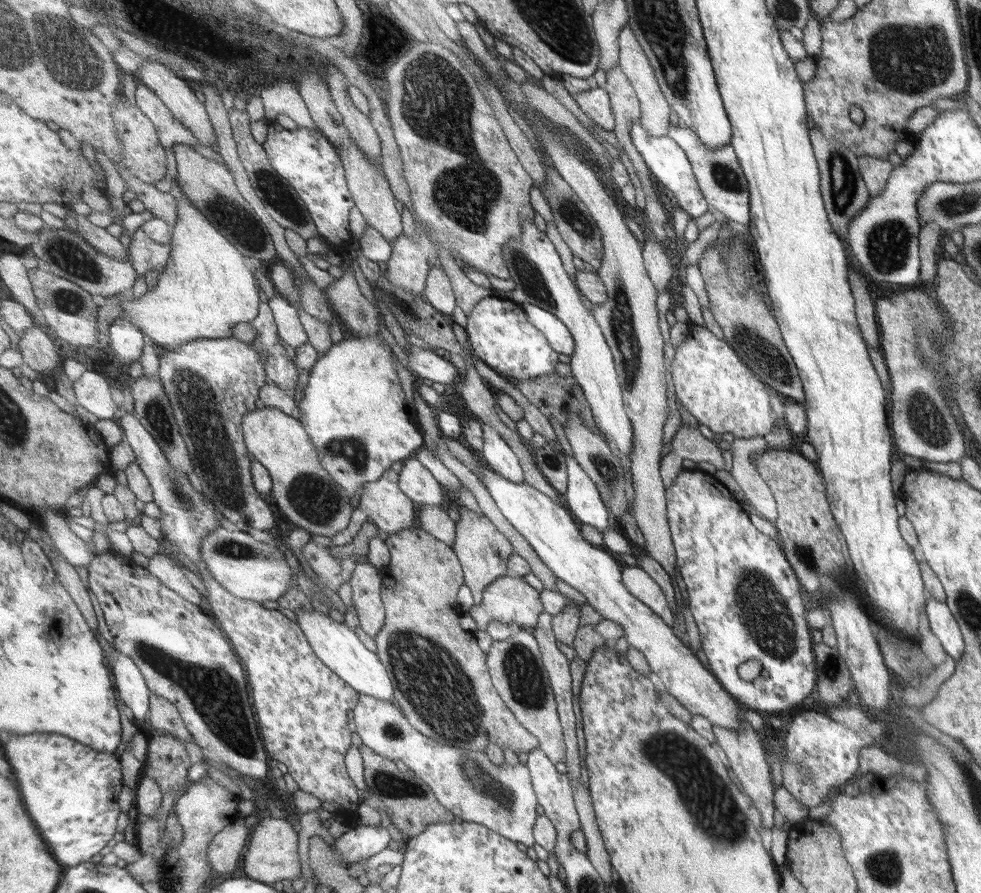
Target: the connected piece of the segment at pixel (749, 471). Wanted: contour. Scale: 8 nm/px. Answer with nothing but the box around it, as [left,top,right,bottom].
[729,436,776,524]

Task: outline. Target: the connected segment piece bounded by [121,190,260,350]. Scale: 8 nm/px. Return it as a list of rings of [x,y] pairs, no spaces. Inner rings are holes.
[[[181,190],[181,194],[178,197],[178,219],[177,224],[173,227],[173,249],[171,251],[170,259],[165,264],[165,268],[157,275],[157,282],[155,287],[146,292],[139,298],[135,299],[130,294],[125,294],[121,306],[124,308],[124,314],[121,317],[127,317],[139,327],[144,334],[148,335],[154,344],[161,345],[162,347],[171,348],[171,345],[175,346],[175,350],[179,349],[179,346],[187,344],[192,340],[197,339],[224,339],[232,336],[232,332],[238,324],[241,323],[252,323],[260,313],[260,302],[259,302],[259,287],[257,285],[257,278],[253,276],[252,265],[247,262],[247,257],[239,252],[239,249],[235,248],[235,244],[231,244],[231,240],[227,240],[218,228],[203,214],[194,204],[193,201]]]

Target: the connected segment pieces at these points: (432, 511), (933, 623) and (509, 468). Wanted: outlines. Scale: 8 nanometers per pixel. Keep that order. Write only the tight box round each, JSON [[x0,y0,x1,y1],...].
[[418,505,457,546],[925,599,963,661],[481,423,526,483]]

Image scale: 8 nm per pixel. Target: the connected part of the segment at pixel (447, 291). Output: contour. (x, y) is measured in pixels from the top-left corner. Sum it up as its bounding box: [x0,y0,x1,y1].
[425,267,456,316]

